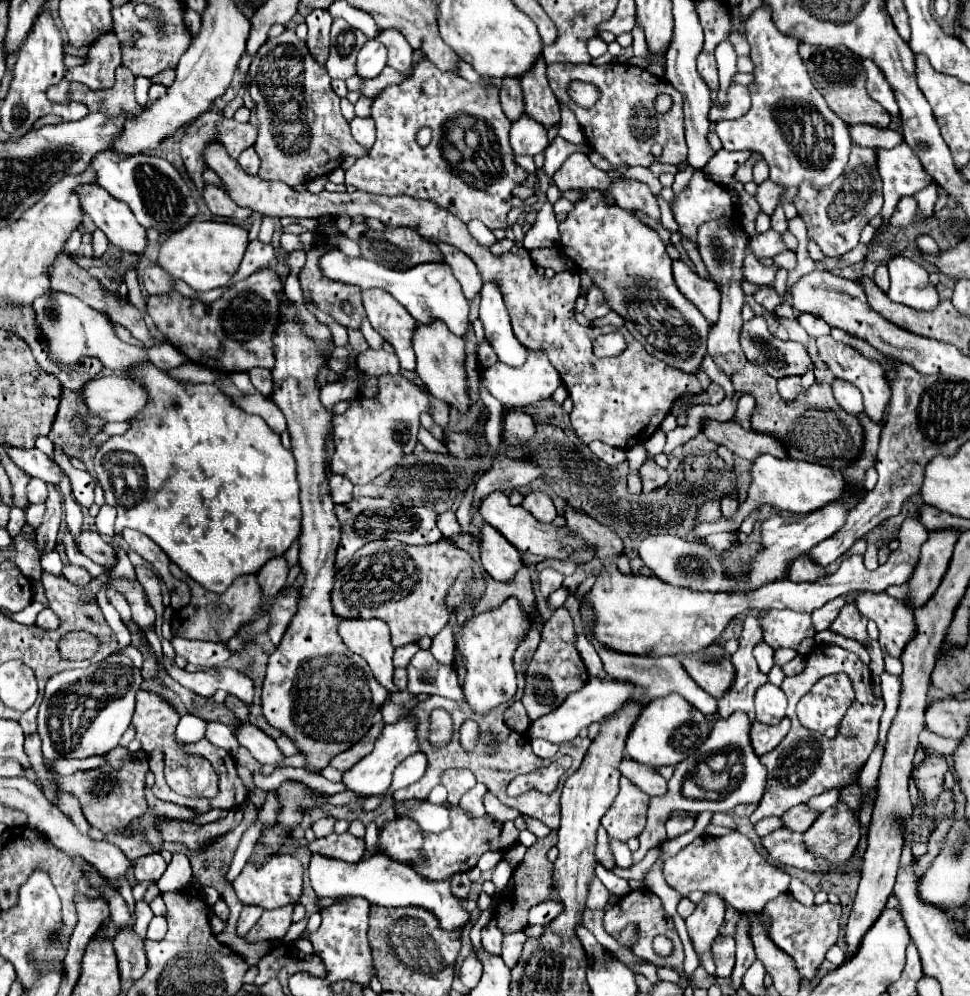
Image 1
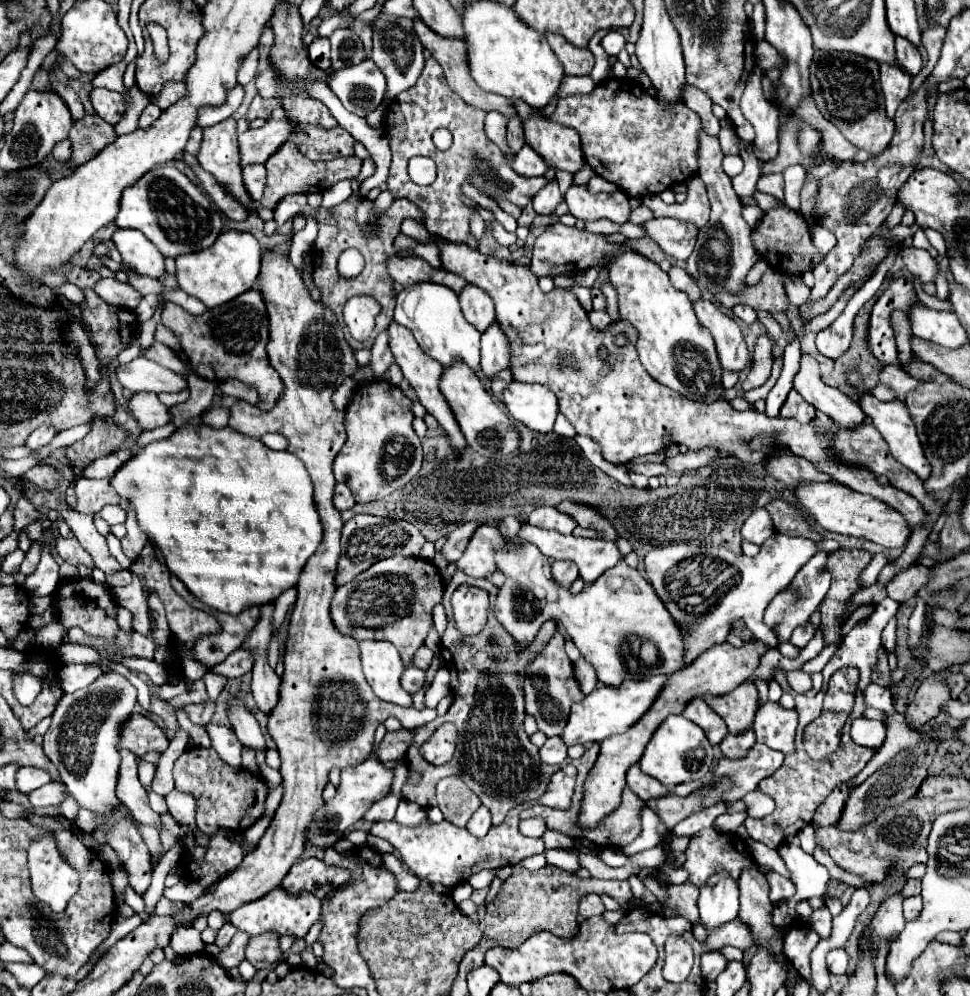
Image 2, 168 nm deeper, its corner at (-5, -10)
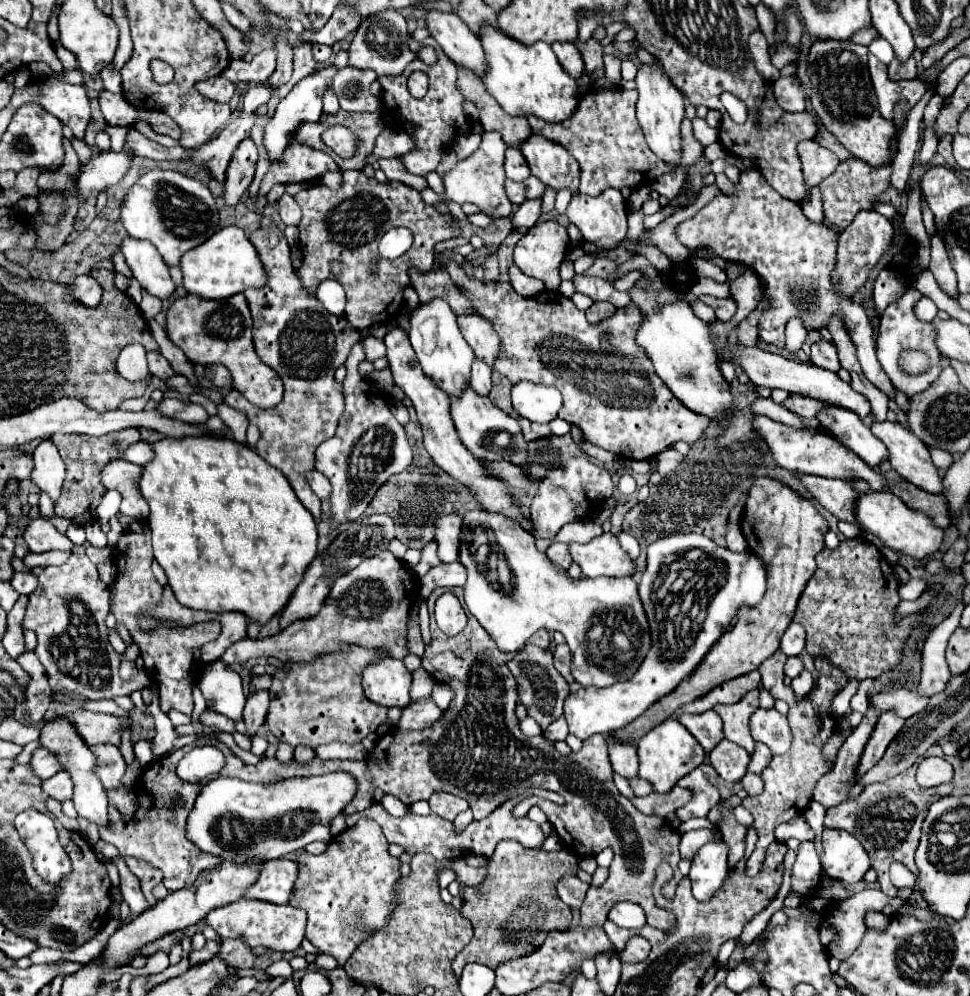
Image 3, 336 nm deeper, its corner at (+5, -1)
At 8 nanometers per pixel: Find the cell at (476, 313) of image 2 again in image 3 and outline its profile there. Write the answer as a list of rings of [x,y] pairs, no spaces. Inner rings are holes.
[[[479,312],[459,314],[457,322],[461,328],[461,334],[471,344],[475,356],[483,358],[491,366],[493,358],[499,354],[499,336],[495,332],[493,322],[483,318]]]

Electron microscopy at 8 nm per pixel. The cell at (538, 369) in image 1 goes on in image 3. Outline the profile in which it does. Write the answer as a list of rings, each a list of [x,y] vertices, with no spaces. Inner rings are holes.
[[[517,382],[513,384],[511,390],[511,400],[513,408],[519,416],[545,424],[553,420],[561,408],[561,392],[553,386],[543,386],[543,384],[533,384],[533,382]]]

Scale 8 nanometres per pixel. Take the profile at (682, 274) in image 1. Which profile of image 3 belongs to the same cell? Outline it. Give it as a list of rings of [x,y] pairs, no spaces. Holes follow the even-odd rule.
[[[739,342],[737,344],[727,344],[723,350],[717,350],[717,356],[719,356],[719,360],[739,362],[739,366],[751,378],[753,384],[767,386],[767,388],[783,388],[787,392],[797,392],[797,394],[803,394],[803,396],[811,396],[811,398],[817,398],[817,400],[825,400],[825,402],[835,404],[835,406],[845,406],[845,408],[853,410],[855,414],[859,414],[861,418],[865,418],[871,412],[869,400],[865,400],[863,394],[855,392],[835,372],[817,368],[815,364],[807,364],[807,362],[783,358],[781,354],[765,352],[765,350],[757,348],[757,346],[755,348],[747,348],[743,344],[739,344]]]

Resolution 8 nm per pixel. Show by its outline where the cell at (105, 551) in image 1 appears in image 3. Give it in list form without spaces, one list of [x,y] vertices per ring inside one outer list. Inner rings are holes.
[[[35,518],[25,530],[25,542],[31,552],[49,552],[49,550],[71,550],[73,542],[55,530],[49,520]]]

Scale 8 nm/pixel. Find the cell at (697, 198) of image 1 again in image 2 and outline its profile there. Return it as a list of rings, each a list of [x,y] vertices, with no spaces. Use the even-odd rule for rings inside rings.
[[[697,175],[693,179],[689,179],[685,203],[667,205],[661,201],[659,195],[649,195],[641,201],[643,201],[643,205],[647,205],[653,211],[653,217],[677,217],[677,219],[695,223],[699,229],[709,221],[711,209],[709,209],[709,201],[707,201],[707,191],[703,187],[703,181]]]

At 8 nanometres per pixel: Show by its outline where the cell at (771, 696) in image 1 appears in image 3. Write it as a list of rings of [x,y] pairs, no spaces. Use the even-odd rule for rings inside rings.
[[[757,708],[751,714],[751,736],[753,740],[767,744],[773,754],[789,752],[793,742],[787,718],[775,708]]]

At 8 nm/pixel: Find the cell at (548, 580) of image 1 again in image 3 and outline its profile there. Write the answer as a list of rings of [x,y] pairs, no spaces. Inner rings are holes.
[[[553,542],[551,546],[549,546],[549,550],[547,550],[547,558],[553,562],[553,564],[557,564],[557,566],[561,566],[561,568],[569,568],[571,566],[571,554],[569,554],[569,550],[567,550],[567,544],[559,544],[559,542]]]

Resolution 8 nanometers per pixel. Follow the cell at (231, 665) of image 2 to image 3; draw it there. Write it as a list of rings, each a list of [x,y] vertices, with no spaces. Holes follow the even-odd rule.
[[[389,550],[379,552],[373,558],[365,558],[357,568],[335,580],[321,610],[299,622],[289,624],[269,638],[243,638],[229,646],[221,656],[227,666],[245,664],[251,658],[275,656],[281,662],[309,662],[321,654],[333,652],[341,642],[359,644],[363,648],[385,648],[394,658],[403,660],[407,647],[407,618],[419,594],[419,580],[415,574]]]

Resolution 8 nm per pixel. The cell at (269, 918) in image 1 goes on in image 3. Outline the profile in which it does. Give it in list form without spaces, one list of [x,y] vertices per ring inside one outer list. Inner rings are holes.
[[[243,938],[223,940],[219,956],[225,962],[229,962],[229,966],[233,966],[233,968],[253,968],[253,964],[257,960],[257,954]]]

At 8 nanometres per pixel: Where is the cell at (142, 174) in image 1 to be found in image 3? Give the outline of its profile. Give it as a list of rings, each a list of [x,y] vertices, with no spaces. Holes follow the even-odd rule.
[[[149,170],[141,174],[123,198],[121,222],[129,236],[149,240],[167,266],[177,266],[187,250],[199,246],[219,230],[215,198],[207,186],[175,170]]]

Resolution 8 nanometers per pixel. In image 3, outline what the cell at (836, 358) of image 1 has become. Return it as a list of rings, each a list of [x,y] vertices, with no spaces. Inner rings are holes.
[[[875,416],[871,432],[887,446],[891,466],[909,482],[917,484],[925,492],[941,492],[941,476],[931,462],[927,446],[911,434],[901,422],[881,422]]]

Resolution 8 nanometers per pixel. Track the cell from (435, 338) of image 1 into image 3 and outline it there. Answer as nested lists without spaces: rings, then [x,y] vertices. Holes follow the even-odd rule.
[[[467,386],[463,390],[461,396],[451,396],[451,418],[455,422],[455,428],[457,428],[457,434],[461,438],[461,442],[465,444],[465,448],[469,448],[475,458],[485,458],[485,460],[507,460],[507,462],[513,462],[513,464],[523,464],[525,462],[525,452],[527,452],[527,444],[521,436],[521,428],[517,424],[515,418],[511,418],[509,414],[505,414],[503,410],[499,410],[497,406],[491,404],[491,400],[487,396],[481,396],[477,394],[471,386]],[[489,430],[505,430],[511,434],[513,438],[513,448],[507,448],[503,452],[495,452],[487,446],[487,432]]]

